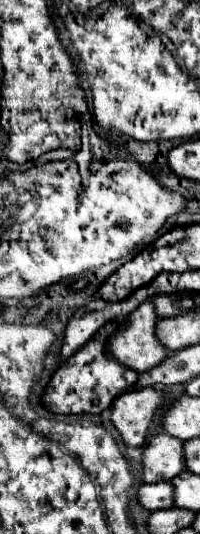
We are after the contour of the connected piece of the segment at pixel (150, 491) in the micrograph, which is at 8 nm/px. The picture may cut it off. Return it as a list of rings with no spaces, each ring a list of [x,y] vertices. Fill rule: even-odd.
[[[169,481],[145,483],[137,491],[137,499],[145,509],[159,511],[159,509],[171,509],[173,507],[173,493],[175,493],[175,487]]]

